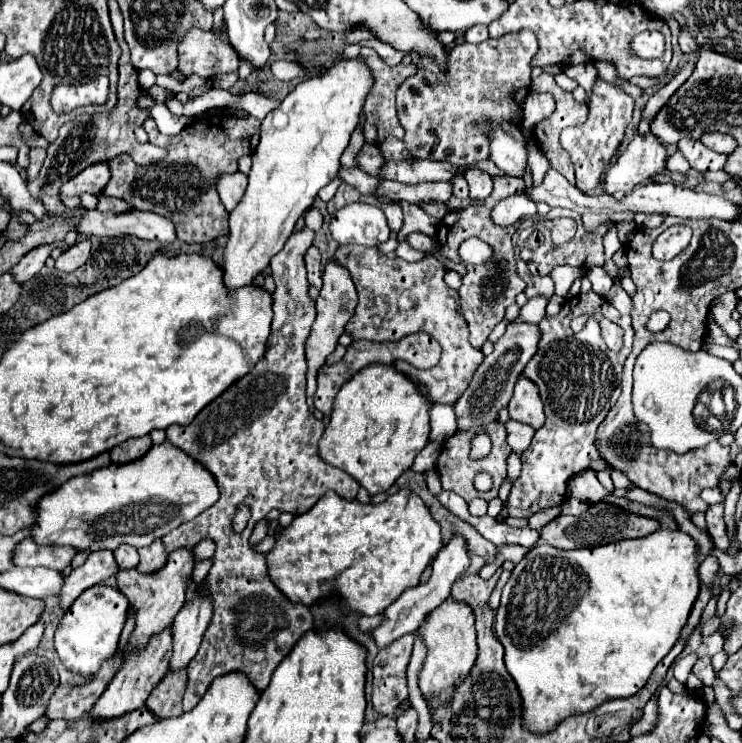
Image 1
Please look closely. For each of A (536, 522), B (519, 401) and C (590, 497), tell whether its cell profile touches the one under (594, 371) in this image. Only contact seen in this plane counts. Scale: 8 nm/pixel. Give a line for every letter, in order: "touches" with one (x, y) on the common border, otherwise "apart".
A: touches (543, 509)
B: touches (540, 399)
C: touches (577, 473)

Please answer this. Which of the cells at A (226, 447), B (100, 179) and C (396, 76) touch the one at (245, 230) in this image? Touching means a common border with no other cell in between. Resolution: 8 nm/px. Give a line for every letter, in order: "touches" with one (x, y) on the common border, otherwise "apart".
A: touches (280, 250)
B: apart
C: touches (371, 78)

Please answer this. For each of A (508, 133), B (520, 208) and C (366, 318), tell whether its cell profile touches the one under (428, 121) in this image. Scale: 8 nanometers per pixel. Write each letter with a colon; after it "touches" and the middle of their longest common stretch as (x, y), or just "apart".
A: touches (503, 120)
B: apart
C: apart

